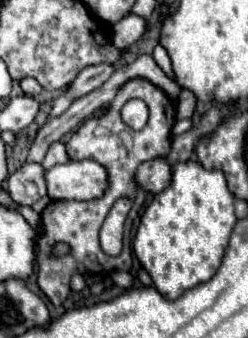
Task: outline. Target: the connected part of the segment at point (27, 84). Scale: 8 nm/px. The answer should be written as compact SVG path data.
M25 77L25 79L21 79L19 83L21 83L23 93L25 93L25 95L31 95L31 97L37 97L37 95L41 93L41 89L43 89L33 77Z

